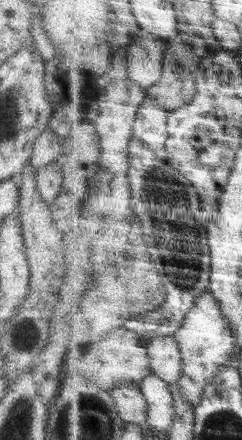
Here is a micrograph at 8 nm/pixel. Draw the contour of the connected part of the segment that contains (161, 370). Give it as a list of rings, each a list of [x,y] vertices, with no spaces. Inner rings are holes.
[[[176,335],[153,338],[149,347],[152,373],[169,384],[184,376],[184,356]]]

